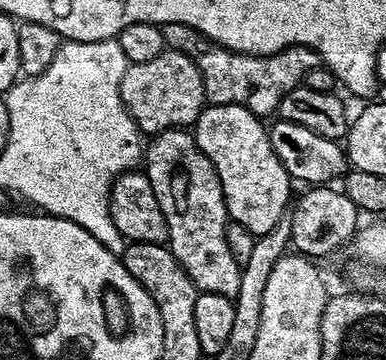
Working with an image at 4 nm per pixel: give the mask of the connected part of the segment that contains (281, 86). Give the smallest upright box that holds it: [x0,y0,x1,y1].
[220,45,321,118]

